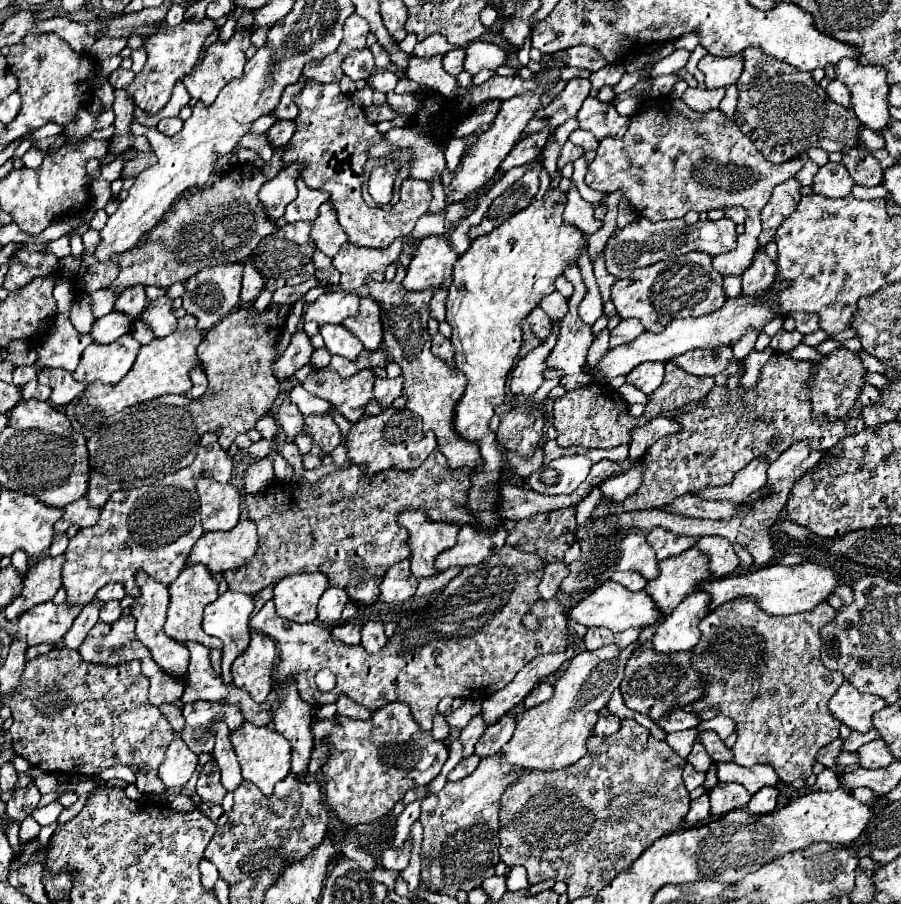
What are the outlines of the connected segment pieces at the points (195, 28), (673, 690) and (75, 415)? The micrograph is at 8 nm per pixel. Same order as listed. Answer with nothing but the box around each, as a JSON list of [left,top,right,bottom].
[[125,19,215,115],[619,641,705,719],[65,315,203,439]]

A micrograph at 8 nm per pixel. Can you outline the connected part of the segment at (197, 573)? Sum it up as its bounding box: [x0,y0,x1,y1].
[165,565,223,649]

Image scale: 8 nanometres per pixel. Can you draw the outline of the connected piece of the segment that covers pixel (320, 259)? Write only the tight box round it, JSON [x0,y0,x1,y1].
[313,249,341,285]

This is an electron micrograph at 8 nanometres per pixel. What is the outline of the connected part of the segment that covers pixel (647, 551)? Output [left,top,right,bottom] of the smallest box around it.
[615,533,659,581]

